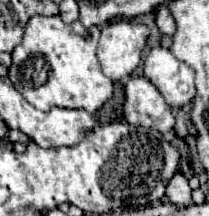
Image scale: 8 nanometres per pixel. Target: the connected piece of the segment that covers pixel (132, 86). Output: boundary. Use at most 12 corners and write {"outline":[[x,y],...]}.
{"outline":[[143,76],[125,84],[123,116],[161,134],[175,116]]}

